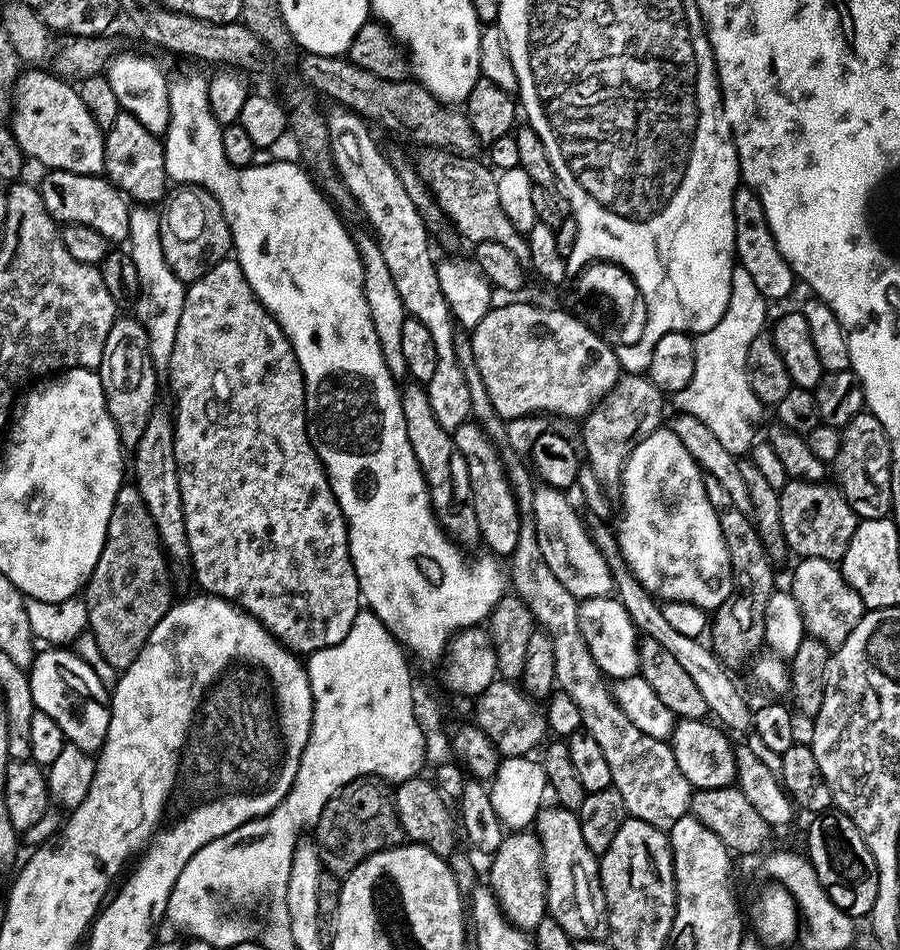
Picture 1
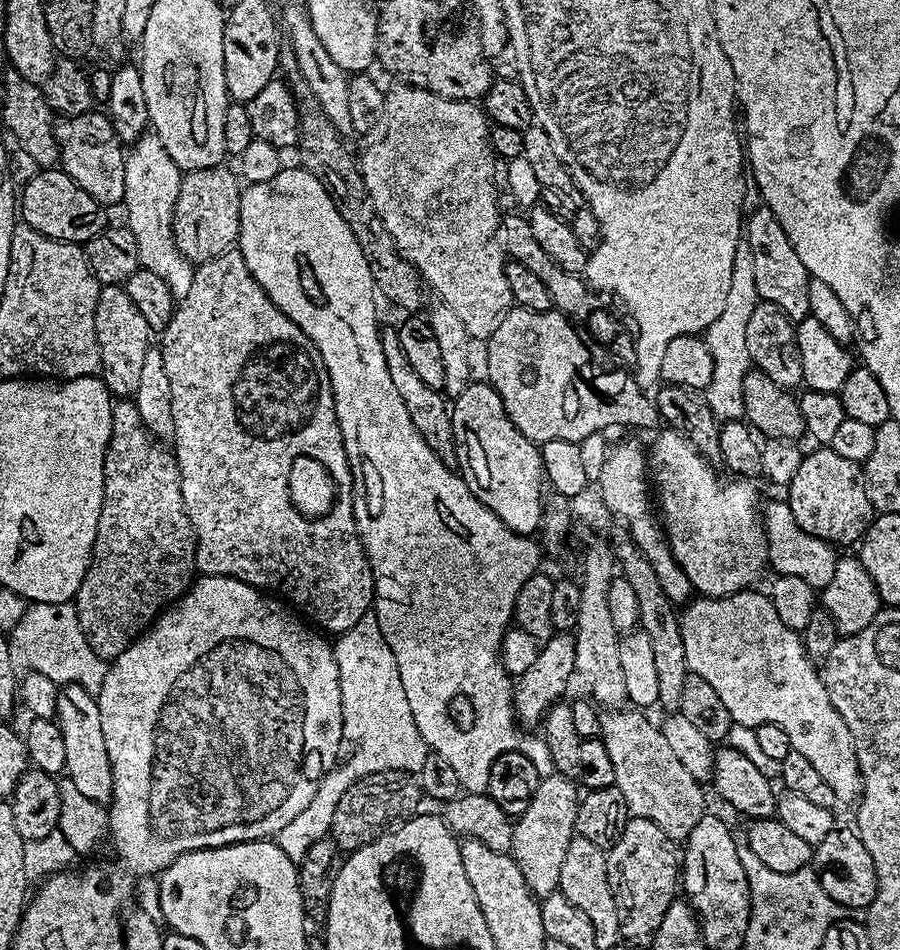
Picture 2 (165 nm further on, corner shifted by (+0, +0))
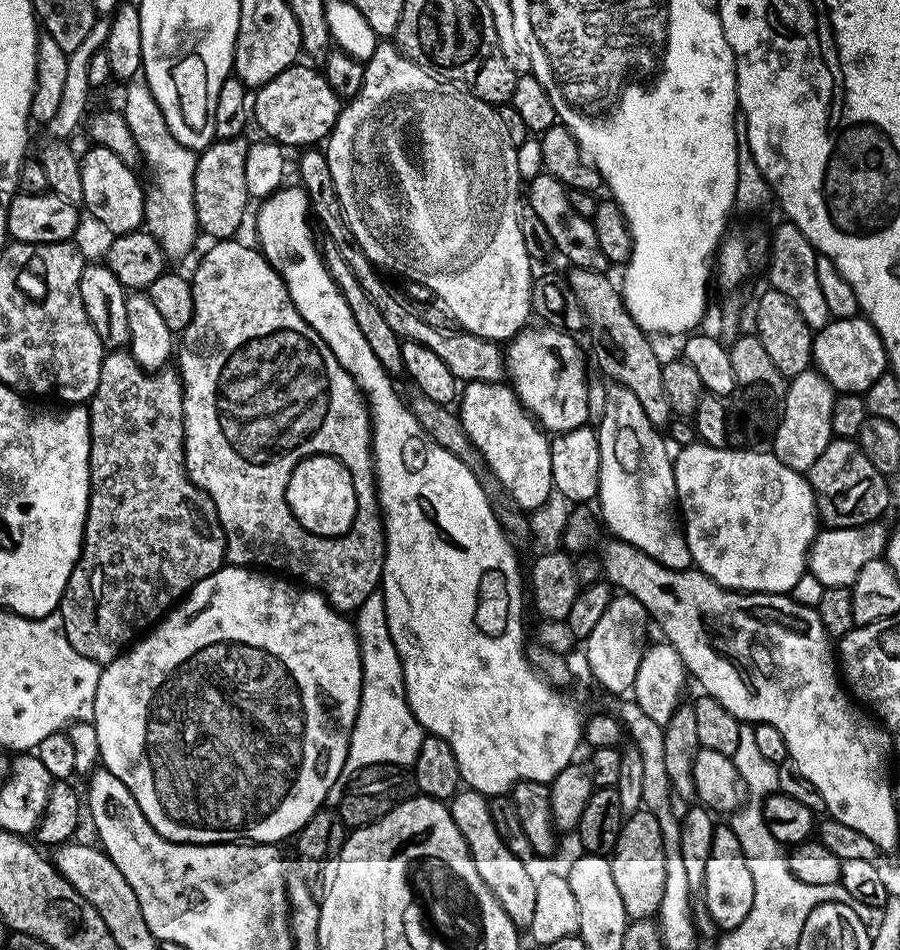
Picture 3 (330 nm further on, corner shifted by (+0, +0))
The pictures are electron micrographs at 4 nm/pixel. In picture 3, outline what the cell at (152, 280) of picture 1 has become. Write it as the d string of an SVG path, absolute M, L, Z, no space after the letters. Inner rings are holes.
M142 78L127 81L124 92L122 111L126 118L126 126L130 126L130 134L134 134L134 142L138 142L138 150L143 167L148 167L152 181L147 181L144 198L144 224L148 233L162 246L165 257L169 261L180 260L196 244L198 229L196 226L196 211L194 210L194 170L196 169L197 153L191 147L178 142L176 136L170 134L168 120L162 118L160 104L154 98L152 87Z

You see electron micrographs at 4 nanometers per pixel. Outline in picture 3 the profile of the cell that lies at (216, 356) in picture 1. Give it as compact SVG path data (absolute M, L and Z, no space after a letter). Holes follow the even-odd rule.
M240 238L217 240L211 246L213 248L197 262L196 269L190 272L194 294L194 318L178 340L178 371L180 381L184 383L184 468L188 477L214 502L218 522L224 531L224 555L229 565L255 566L260 570L283 574L301 585L321 592L337 612L355 613L356 609L362 606L362 602L366 602L366 598L370 598L370 594L381 587L384 574L384 517L380 515L380 499L376 497L376 474L372 466L372 417L368 414L368 405L355 378L340 365L338 358L334 358L330 346L304 321L302 314L298 314L286 290L284 279L272 269L259 247L252 245L251 248L250 245L243 244ZM320 442L322 457L332 454L334 458L338 458L338 461L350 470L352 476L356 477L357 491L360 492L360 508L353 525L350 530L336 533L333 538L319 537L318 534L312 534L303 528L285 501L285 484L280 484L280 450L296 450L296 454L307 461L310 458L310 448L314 448L314 444L318 446Z

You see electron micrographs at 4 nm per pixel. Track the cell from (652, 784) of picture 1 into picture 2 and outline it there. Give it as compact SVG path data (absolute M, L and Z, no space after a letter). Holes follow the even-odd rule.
M609 711L600 722L600 736L610 754L610 762L614 762L614 787L622 790L622 798L626 798L632 816L654 822L654 826L674 842L687 841L690 830L698 826L700 817L706 812L701 781L694 779L690 770L678 762L663 731L657 725L655 728L648 724L643 711L624 711Z

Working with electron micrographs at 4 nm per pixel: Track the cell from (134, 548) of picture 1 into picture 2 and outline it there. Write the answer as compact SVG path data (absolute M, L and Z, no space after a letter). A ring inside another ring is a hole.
M120 398L112 405L112 437L106 446L104 455L104 497L100 507L100 517L96 523L96 537L92 543L92 555L88 562L88 569L84 571L84 577L74 597L76 613L78 614L78 626L82 626L82 634L86 642L90 642L90 650L98 654L98 658L105 662L111 662L117 656L122 655L131 644L135 644L138 637L171 605L179 601L188 591L194 580L196 572L196 535L192 529L190 518L184 509L182 502L182 490L180 489L180 471L176 465L175 455L168 452L163 443L150 435L142 418L138 418L138 410L135 403L128 398Z

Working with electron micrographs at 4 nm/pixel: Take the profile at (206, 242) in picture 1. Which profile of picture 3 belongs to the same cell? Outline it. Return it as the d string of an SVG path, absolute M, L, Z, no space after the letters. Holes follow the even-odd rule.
M215 139L196 157L194 170L194 210L196 226L201 233L212 236L213 241L230 240L244 224L248 212L248 187L246 186L246 154L249 141Z

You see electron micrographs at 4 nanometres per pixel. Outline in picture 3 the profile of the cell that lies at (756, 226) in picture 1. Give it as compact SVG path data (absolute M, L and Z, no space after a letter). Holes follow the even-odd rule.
M781 222L772 232L772 245L768 248L768 281L767 283L778 294L786 294L790 302L794 302L798 314L806 321L806 326L813 330L819 330L828 325L833 319L830 309L822 295L822 289L818 283L818 266L816 265L817 251L815 246L798 230L798 226Z

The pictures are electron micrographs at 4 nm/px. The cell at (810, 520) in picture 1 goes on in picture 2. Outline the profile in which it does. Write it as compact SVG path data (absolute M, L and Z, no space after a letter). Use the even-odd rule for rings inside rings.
M820 446L817 452L808 452L804 461L794 473L794 482L786 489L786 499L794 514L794 522L814 538L822 538L827 544L859 545L864 533L872 524L874 513L870 498L866 498L864 469L861 465L850 462L834 454L831 446Z

